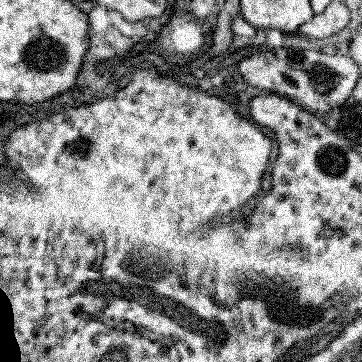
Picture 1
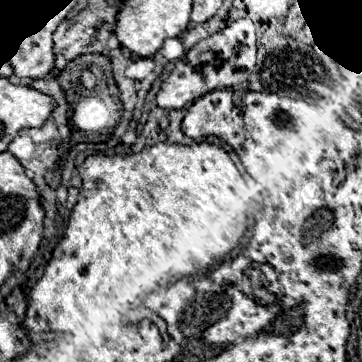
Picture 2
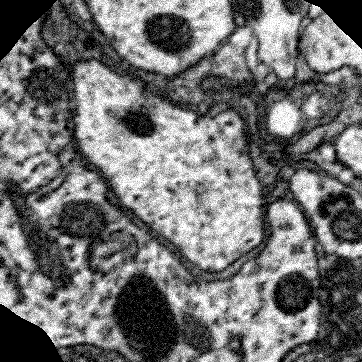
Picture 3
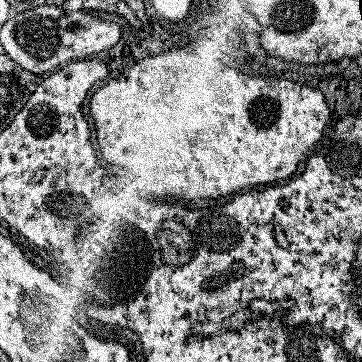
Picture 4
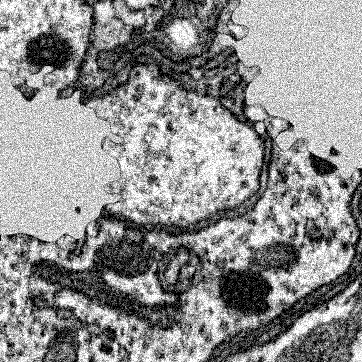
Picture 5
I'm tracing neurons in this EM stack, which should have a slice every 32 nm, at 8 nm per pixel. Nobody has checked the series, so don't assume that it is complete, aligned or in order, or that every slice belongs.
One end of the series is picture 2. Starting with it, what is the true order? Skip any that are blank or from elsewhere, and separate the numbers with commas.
2, 5, 1, 3, 4

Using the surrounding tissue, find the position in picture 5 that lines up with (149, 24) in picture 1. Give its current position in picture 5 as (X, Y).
(149, 15)

